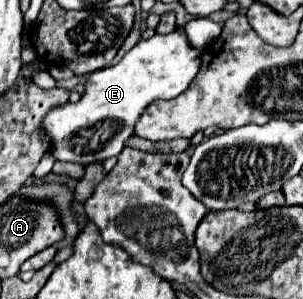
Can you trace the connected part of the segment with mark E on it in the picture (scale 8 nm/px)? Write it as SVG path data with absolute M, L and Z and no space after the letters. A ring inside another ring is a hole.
M175 30L171 34L153 34L147 40L139 40L121 62L107 66L99 72L93 72L89 80L85 82L85 96L77 104L65 104L59 108L53 108L45 116L45 130L53 136L53 156L57 160L67 162L103 162L109 156L117 156L125 140L133 134L135 120L139 120L141 112L153 102L153 100L171 100L183 94L193 78L197 76L201 68L201 56L199 52L189 44L185 30ZM97 122L111 122L115 130L109 134L109 138L103 142L101 150L97 152L75 152L71 140L87 128L93 128Z

